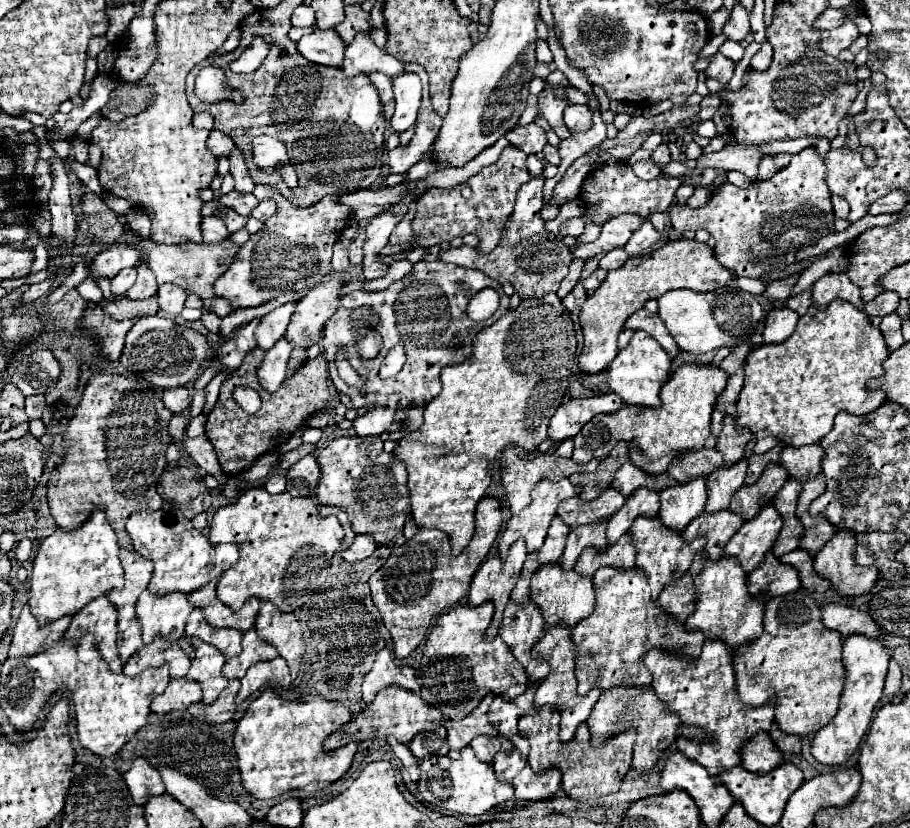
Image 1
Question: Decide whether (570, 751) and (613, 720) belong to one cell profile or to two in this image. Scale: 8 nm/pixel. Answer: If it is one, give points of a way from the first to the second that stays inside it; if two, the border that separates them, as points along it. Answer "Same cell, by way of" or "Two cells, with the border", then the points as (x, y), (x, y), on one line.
Two cells, with the border (586, 723), (588, 724), (594, 745), (601, 745), (609, 736), (614, 736), (620, 731), (630, 728), (636, 729), (632, 767)

